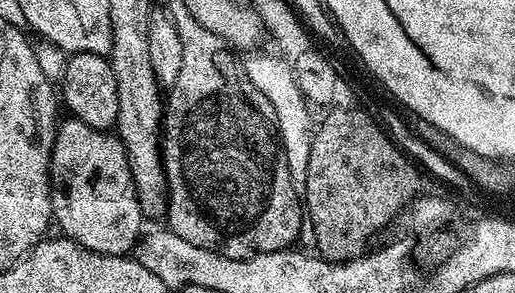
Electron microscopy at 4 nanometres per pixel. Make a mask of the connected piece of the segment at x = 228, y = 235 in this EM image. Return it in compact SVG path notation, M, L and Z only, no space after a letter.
M181 22L178 30L182 41L183 60L179 70L178 80L167 94L167 105L163 110L163 165L165 168L165 183L169 186L169 204L167 207L167 226L175 232L175 236L183 236L187 244L195 244L195 248L207 248L211 252L219 252L228 258L250 258L256 254L266 254L276 250L287 250L301 234L303 226L303 202L299 197L299 186L293 183L294 171L288 164L285 149L281 145L281 135L278 133L275 108L245 74L245 67L239 61L238 55L232 49L226 48L227 43L219 36L207 32L203 24L197 25L197 34L201 38L189 38L189 30L185 26L193 26L193 22Z

